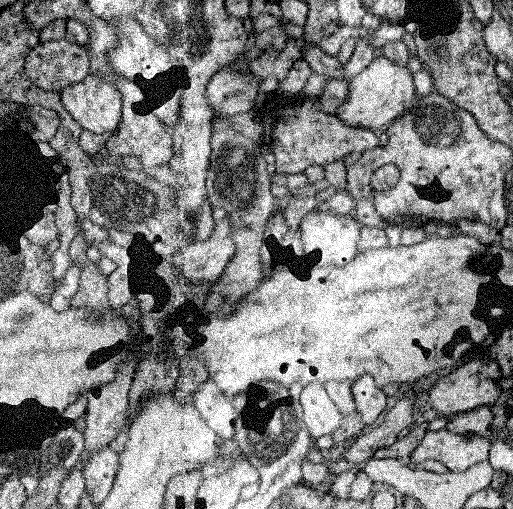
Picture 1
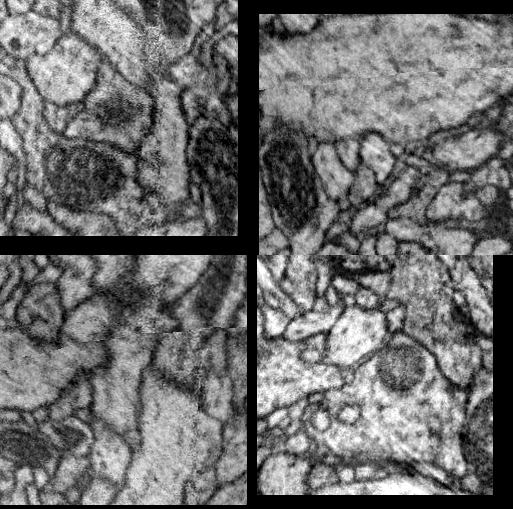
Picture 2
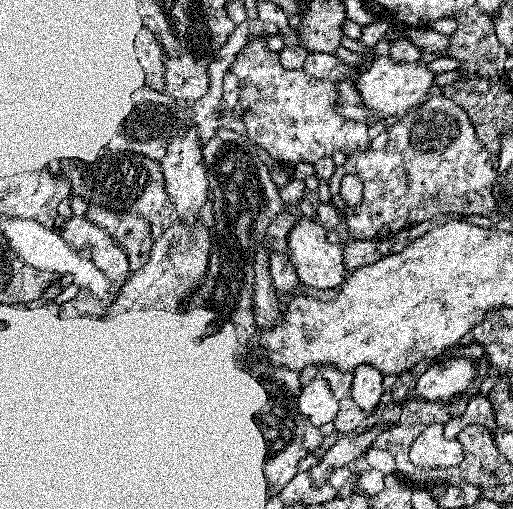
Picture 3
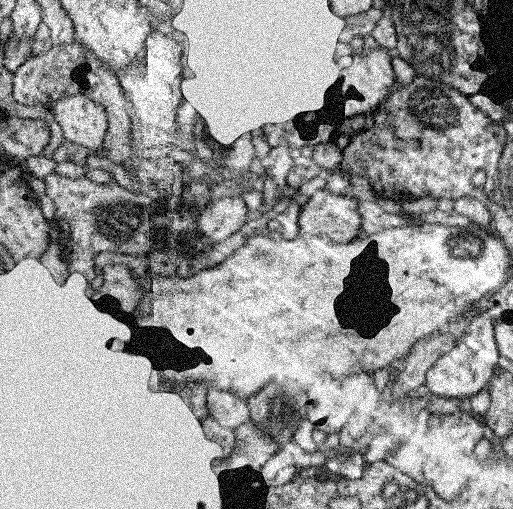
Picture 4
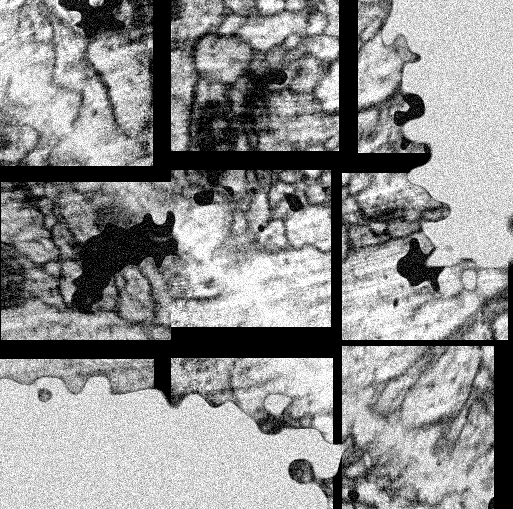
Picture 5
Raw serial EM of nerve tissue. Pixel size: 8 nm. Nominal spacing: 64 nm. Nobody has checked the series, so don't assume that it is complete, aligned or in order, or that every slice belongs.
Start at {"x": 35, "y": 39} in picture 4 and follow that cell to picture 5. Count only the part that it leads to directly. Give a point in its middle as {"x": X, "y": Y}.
{"x": 23, "y": 34}

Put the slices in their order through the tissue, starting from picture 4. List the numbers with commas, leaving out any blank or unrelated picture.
4, 5, 1, 2, 3

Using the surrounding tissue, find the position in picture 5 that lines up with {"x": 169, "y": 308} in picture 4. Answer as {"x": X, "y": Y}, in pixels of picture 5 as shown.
{"x": 186, "y": 322}

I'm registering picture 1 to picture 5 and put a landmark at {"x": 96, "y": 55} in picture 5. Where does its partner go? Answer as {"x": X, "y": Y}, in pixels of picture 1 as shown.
{"x": 129, "y": 59}

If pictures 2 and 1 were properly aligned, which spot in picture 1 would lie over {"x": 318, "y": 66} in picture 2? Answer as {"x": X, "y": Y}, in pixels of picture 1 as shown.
{"x": 346, "y": 303}

